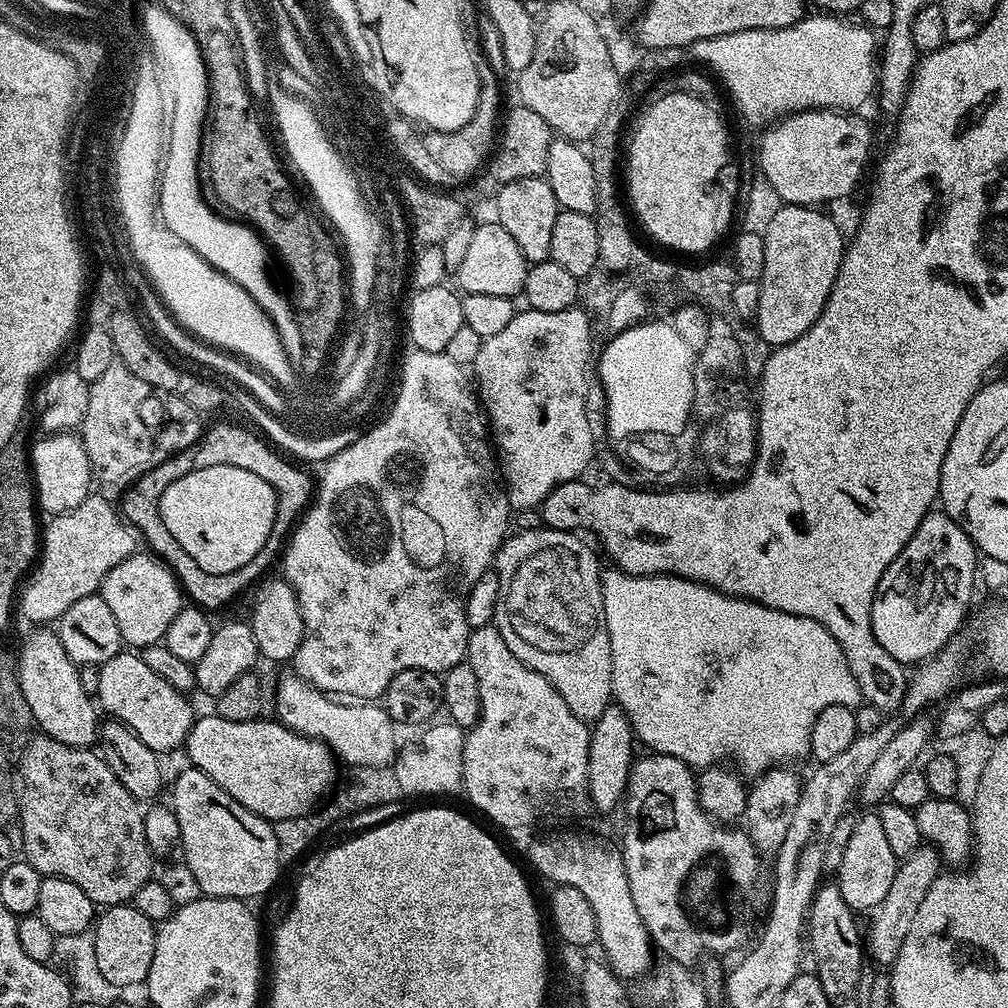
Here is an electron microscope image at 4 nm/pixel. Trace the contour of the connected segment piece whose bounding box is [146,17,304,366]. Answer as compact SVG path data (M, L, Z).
M176 17L168 20L168 24L164 24L164 20L148 20L148 24L152 24L154 36L146 37L154 38L151 50L152 52L158 52L160 62L164 62L168 66L174 66L176 70L186 70L186 68L194 70L194 74L172 74L174 78L182 78L182 88L184 90L176 90L175 120L166 120L166 151L160 174L160 213L162 218L166 222L166 226L170 226L170 230L174 234L178 234L178 238L182 238L182 242L186 242L186 246L193 248L204 261L212 265L213 268L218 269L223 276L229 276L242 290L246 290L246 294L250 294L250 298L254 298L257 306L272 319L272 325L276 328L276 333L282 342L288 361L294 366L303 365L304 348L297 315L289 297L287 300L280 293L279 286L272 281L272 272L268 269L270 249L267 243L247 223L237 222L235 219L232 219L233 221L223 220L204 201L204 196L200 193L200 180L202 184L202 141L206 136L206 121L208 118L208 71L204 65L201 41L193 35L193 32L188 27L182 25Z

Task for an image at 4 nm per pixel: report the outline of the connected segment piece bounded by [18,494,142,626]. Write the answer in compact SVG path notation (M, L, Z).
M90 494L76 507L72 512L62 512L51 517L52 520L48 525L42 528L42 547L38 552L38 559L35 561L34 567L31 569L30 575L23 581L22 587L18 592L18 612L25 616L30 623L36 624L32 626L48 626L51 622L59 621L62 614L66 614L66 610L70 610L70 606L74 606L74 602L78 602L78 598L86 598L87 596L95 596L99 593L100 583L106 578L106 574L110 570L114 570L114 566L118 566L118 562L122 562L126 558L137 555L142 548L142 537L140 532L134 527L129 520L125 520L119 507L115 503L111 504L104 496L96 496Z

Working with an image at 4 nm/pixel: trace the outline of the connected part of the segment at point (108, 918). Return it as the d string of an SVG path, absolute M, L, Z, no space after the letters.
M131 903L114 904L99 913L94 924L92 938L94 953L102 976L119 990L134 982L147 981L150 962L154 962L154 942L157 925L146 914L142 914Z

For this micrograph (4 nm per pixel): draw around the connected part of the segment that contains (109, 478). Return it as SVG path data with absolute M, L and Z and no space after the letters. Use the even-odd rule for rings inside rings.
M122 363L111 364L96 380L88 385L90 402L86 406L86 418L80 423L78 435L84 442L86 458L92 467L92 475L104 484L127 486L149 467L153 459L154 432L148 429L140 407L148 400L150 389L142 378L130 374Z

